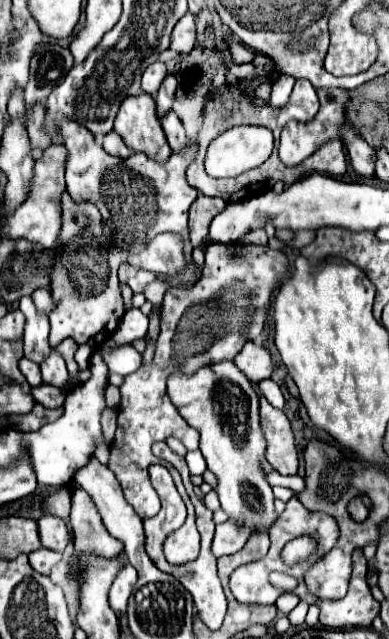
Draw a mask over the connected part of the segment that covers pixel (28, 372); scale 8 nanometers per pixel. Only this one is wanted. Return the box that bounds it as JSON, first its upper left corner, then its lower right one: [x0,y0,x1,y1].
[20,358,43,387]

